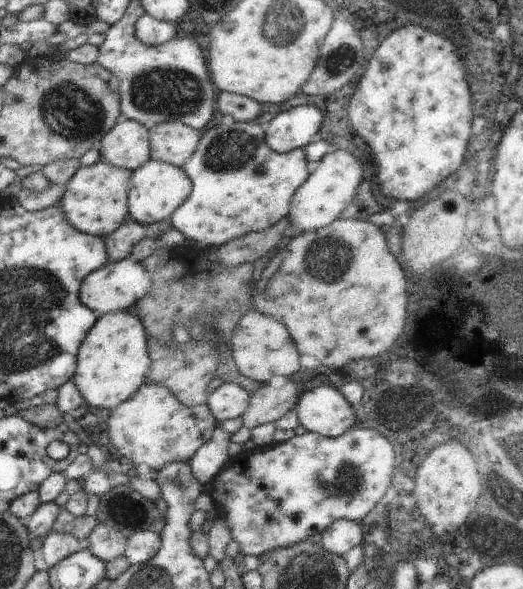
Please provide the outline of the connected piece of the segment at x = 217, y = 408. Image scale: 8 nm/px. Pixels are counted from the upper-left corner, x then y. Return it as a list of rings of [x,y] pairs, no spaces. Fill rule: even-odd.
[[[222,383],[211,395],[206,404],[218,424],[241,417],[248,408],[250,392],[236,383]]]

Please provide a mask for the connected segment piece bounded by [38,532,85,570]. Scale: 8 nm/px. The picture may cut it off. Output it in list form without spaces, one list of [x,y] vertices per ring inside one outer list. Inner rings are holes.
[[[52,533],[46,536],[41,551],[38,552],[39,563],[51,569],[55,564],[85,547],[85,542],[68,533]]]

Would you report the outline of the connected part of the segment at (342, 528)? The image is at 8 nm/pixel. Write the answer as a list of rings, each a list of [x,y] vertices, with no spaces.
[[[348,519],[335,520],[322,532],[320,544],[328,551],[344,556],[363,541],[361,526]]]

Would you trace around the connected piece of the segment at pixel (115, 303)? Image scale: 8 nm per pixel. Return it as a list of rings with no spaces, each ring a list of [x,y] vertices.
[[[132,257],[121,261],[108,262],[98,270],[91,272],[80,285],[79,299],[84,306],[93,311],[106,314],[116,311],[126,311],[148,294],[152,286],[151,274],[142,263]]]

